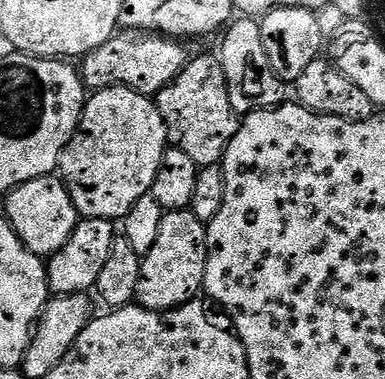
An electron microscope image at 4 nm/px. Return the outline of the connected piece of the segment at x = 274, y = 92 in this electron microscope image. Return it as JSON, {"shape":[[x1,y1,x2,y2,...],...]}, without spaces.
{"shape":[[255,17,236,18,227,24,221,38,223,40,219,43,217,57,225,73,225,85,229,85,229,101,235,112,240,116,245,116,250,111,264,111,270,107,278,107,284,102,285,84,277,77,277,73,273,73,273,65,269,65,265,44,261,41,259,19]]}

